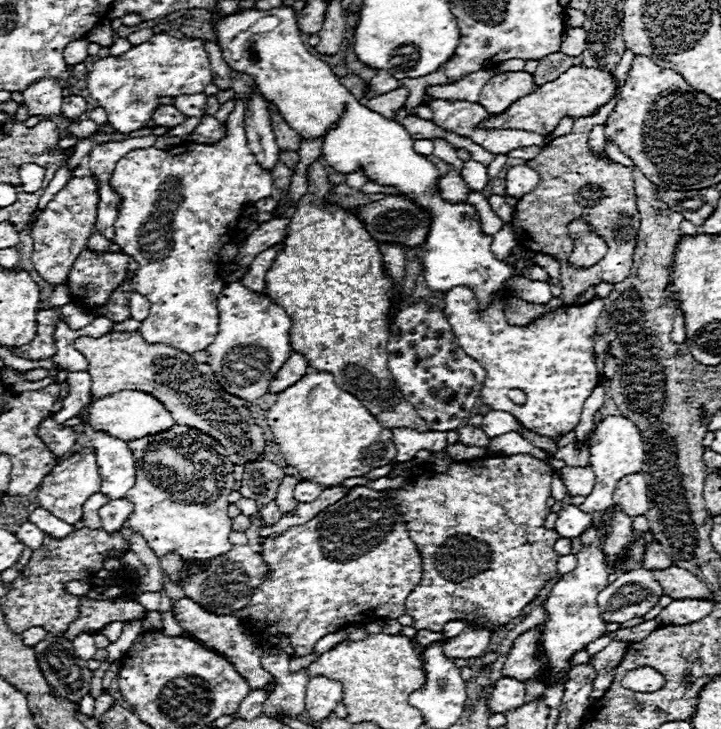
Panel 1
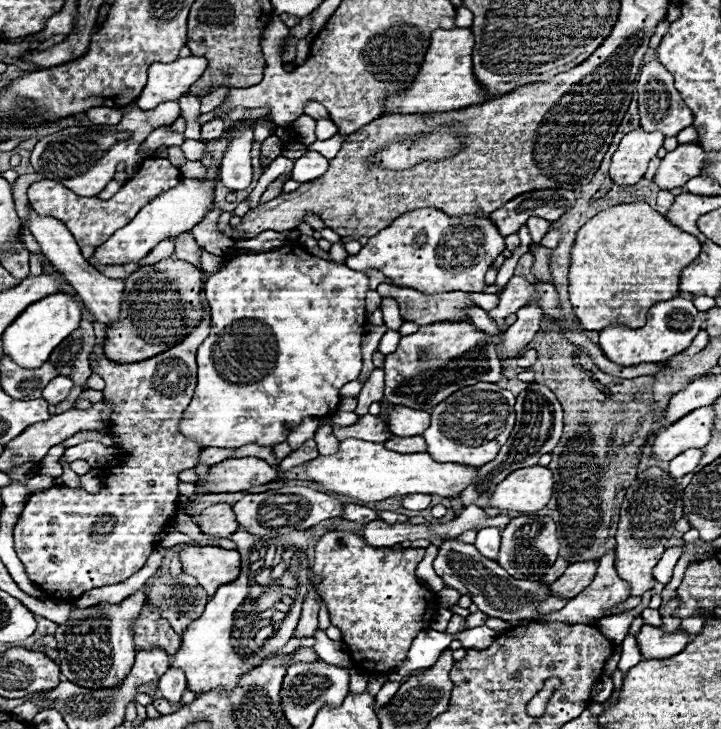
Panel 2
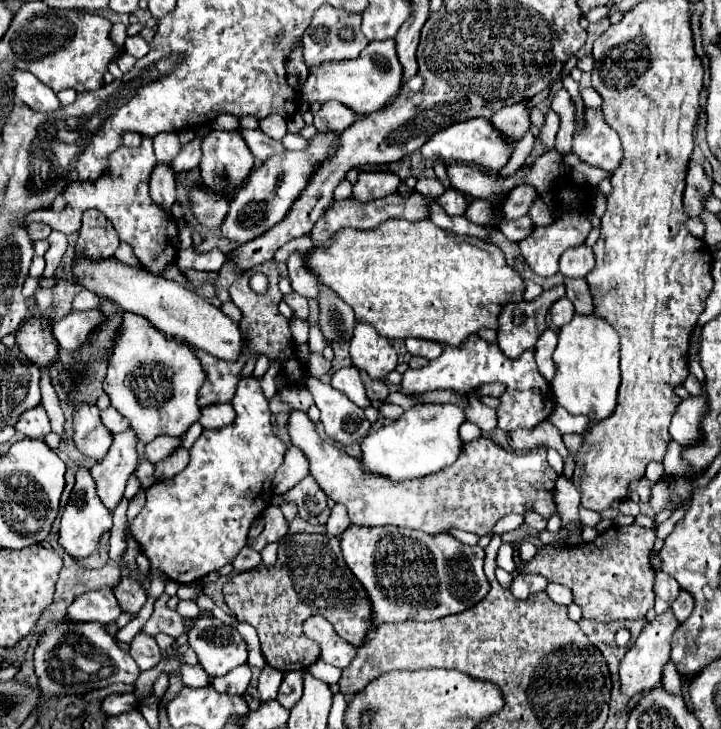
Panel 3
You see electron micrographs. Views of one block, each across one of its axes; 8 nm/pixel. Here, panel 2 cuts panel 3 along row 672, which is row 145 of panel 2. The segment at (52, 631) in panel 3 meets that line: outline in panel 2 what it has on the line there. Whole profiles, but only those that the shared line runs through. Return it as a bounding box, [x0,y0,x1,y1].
[32,102,180,196]

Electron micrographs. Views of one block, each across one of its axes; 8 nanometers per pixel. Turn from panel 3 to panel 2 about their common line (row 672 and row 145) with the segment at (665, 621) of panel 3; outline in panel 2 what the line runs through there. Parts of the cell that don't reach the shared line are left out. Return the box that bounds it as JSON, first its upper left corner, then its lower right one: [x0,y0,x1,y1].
[610,128,662,188]

